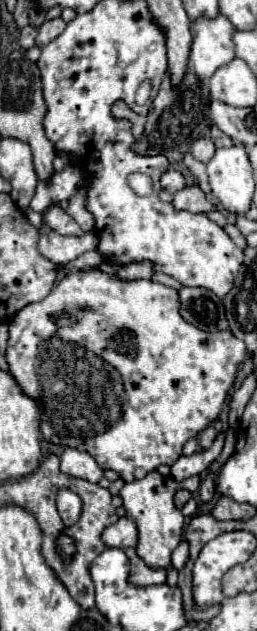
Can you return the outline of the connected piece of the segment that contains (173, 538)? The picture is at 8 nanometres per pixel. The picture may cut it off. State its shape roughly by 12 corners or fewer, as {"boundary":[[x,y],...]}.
{"boundary":[[149,472],[121,488],[127,516],[139,530],[137,554],[167,568],[183,540],[177,490],[199,478]]}

